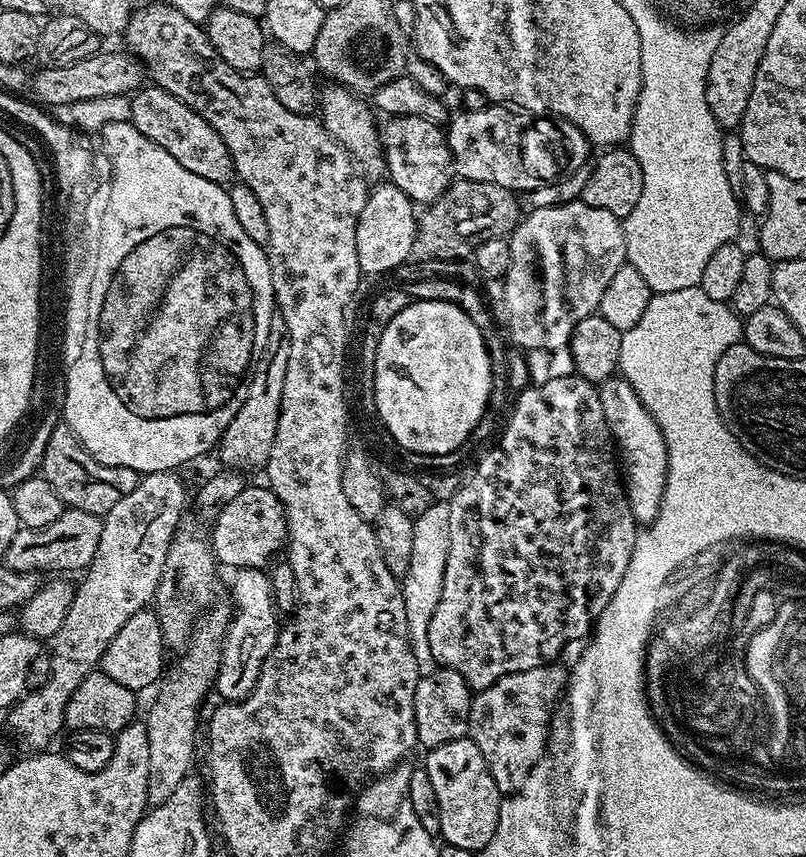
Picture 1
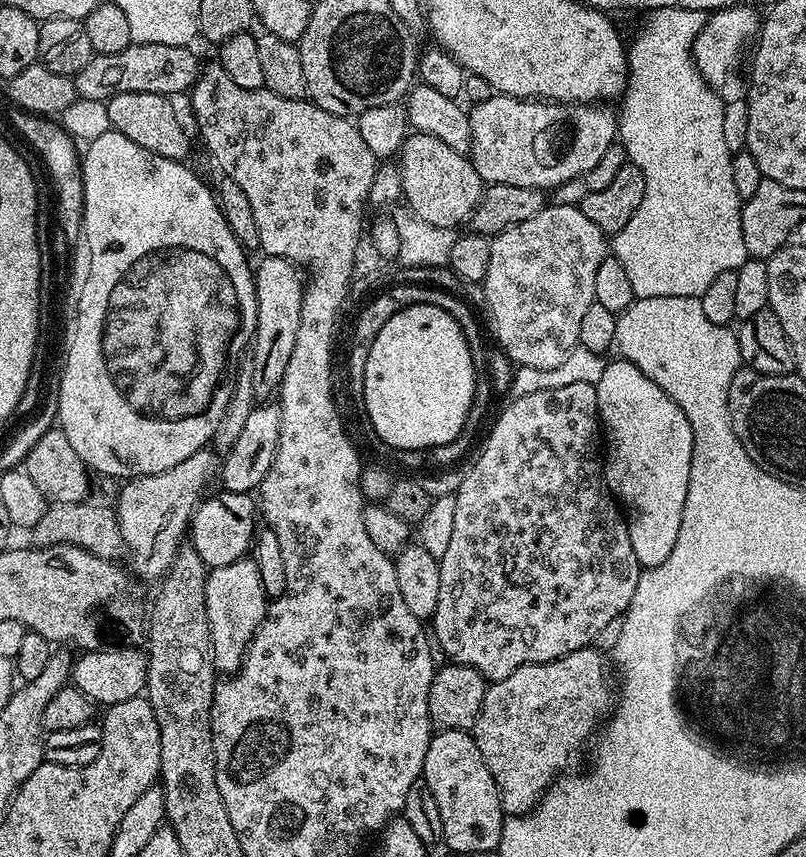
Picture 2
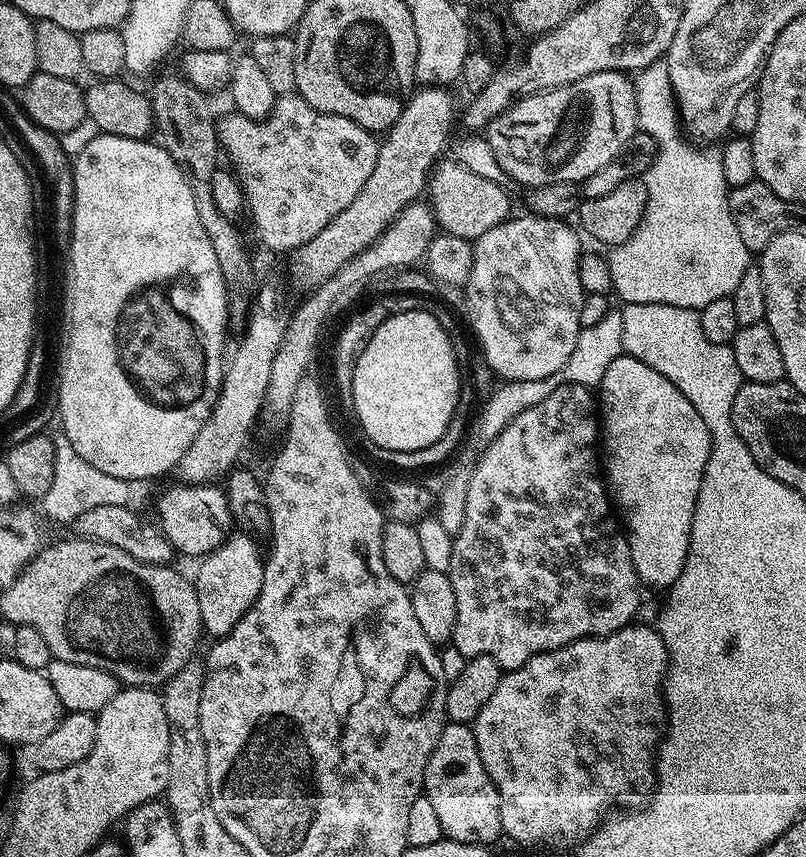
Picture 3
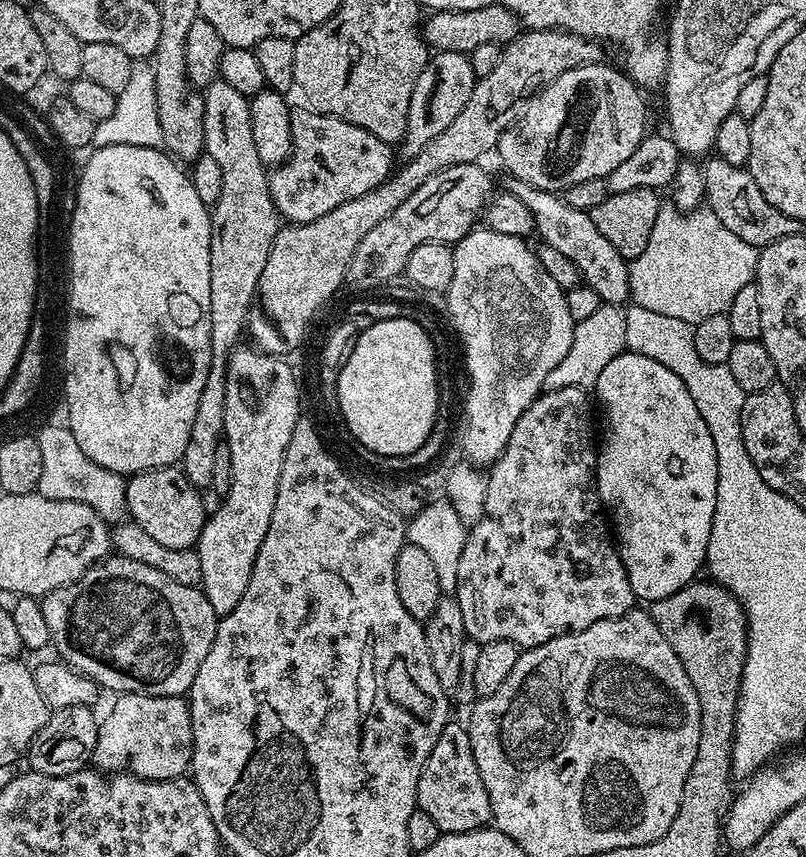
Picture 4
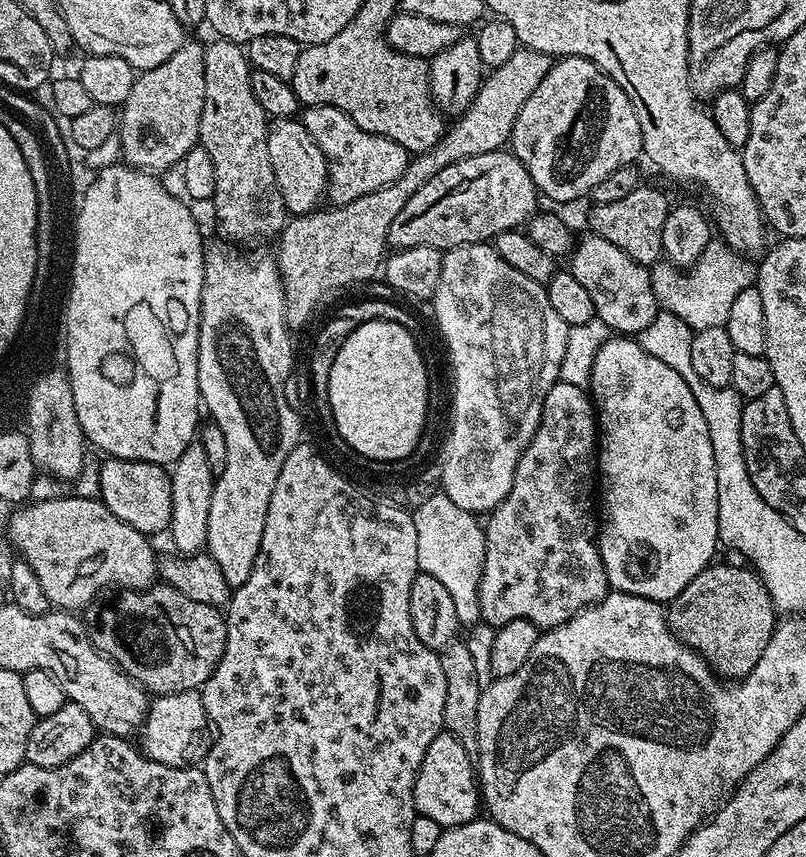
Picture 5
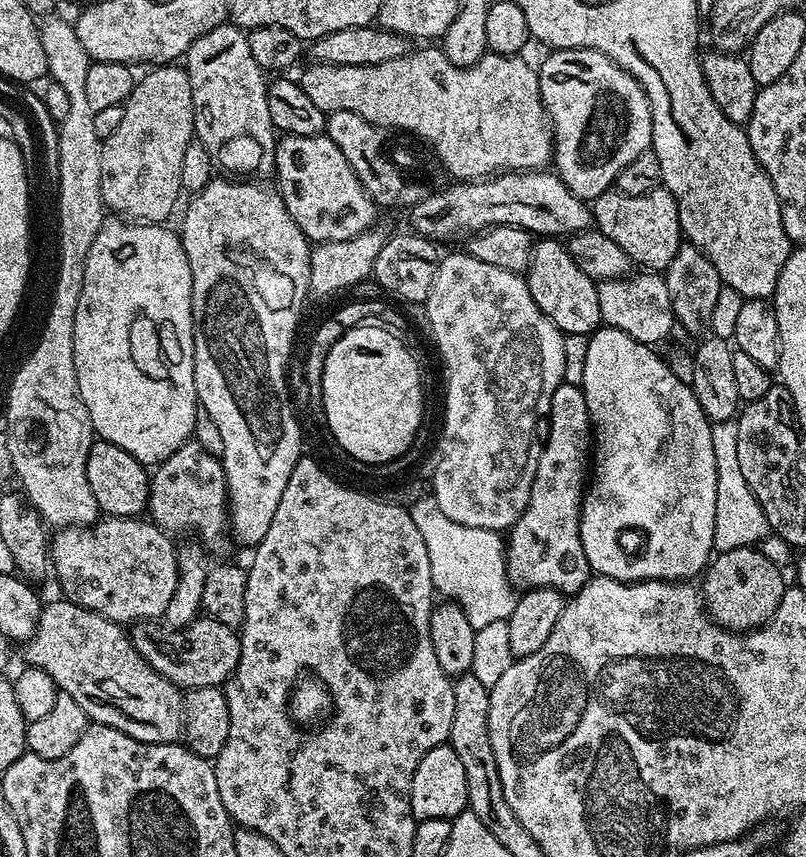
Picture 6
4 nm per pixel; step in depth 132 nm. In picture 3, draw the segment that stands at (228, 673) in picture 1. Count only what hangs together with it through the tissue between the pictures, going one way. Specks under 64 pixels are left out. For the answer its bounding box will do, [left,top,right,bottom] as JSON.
[194,534,264,638]

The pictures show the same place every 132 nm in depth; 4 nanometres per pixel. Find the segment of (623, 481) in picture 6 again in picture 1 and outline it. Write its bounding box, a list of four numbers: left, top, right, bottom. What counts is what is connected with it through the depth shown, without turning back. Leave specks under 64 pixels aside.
[599,374,668,526]

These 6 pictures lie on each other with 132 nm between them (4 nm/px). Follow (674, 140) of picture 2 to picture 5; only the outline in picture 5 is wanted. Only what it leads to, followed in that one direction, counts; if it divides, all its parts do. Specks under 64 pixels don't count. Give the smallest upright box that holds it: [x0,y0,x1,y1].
[651,242,754,330]

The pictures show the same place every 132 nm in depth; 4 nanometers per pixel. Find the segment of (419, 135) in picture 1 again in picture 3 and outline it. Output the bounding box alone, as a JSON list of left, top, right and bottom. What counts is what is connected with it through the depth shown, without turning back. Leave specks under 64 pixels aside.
[426,158,513,242]

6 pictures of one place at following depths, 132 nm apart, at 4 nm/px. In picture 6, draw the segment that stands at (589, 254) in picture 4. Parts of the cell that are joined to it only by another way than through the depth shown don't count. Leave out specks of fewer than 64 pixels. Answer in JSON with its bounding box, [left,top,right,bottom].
[596,270,674,346]

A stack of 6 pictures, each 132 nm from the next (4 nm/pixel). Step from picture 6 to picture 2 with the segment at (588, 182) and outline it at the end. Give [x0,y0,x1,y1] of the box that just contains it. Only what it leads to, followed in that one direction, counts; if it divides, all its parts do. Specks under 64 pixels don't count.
[470,94,618,190]

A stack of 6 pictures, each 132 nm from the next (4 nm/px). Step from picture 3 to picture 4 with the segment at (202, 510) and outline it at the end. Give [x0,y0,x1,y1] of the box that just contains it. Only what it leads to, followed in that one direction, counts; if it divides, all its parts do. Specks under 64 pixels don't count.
[127,467,202,550]

